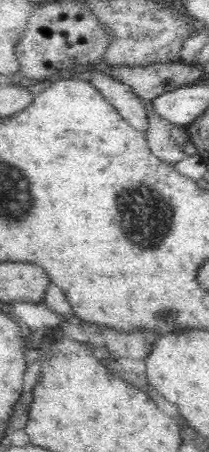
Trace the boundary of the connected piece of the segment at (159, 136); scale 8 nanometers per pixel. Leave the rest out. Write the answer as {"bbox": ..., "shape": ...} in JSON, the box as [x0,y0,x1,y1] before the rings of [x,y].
{"bbox":[144,100,187,163],"shape":[[[144,100],[144,107],[146,107],[146,114],[148,115],[148,123],[150,126],[147,128],[145,135],[147,138],[148,146],[150,147],[151,153],[154,156],[157,156],[160,160],[164,160],[168,163],[177,163],[180,162],[183,158],[186,158],[187,155],[182,149],[182,145],[178,144],[173,137],[170,136],[170,129],[174,125],[170,124],[166,119],[162,118],[159,114],[156,114],[156,111],[153,109],[153,104],[151,101]]]}

